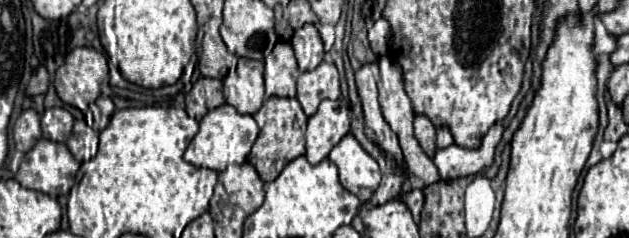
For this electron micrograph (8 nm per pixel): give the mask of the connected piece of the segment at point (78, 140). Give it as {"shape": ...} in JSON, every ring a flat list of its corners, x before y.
{"shape":[[85,120,75,121,67,148,80,163,87,162,96,156,99,146,99,132,87,125]]}

